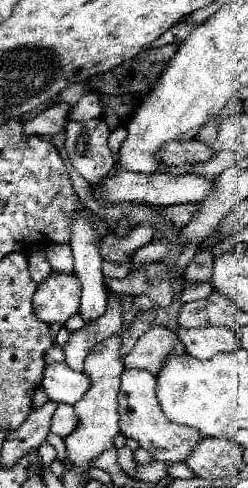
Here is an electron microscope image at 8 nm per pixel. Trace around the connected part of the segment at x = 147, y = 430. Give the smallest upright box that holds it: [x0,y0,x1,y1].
[118,368,202,462]

